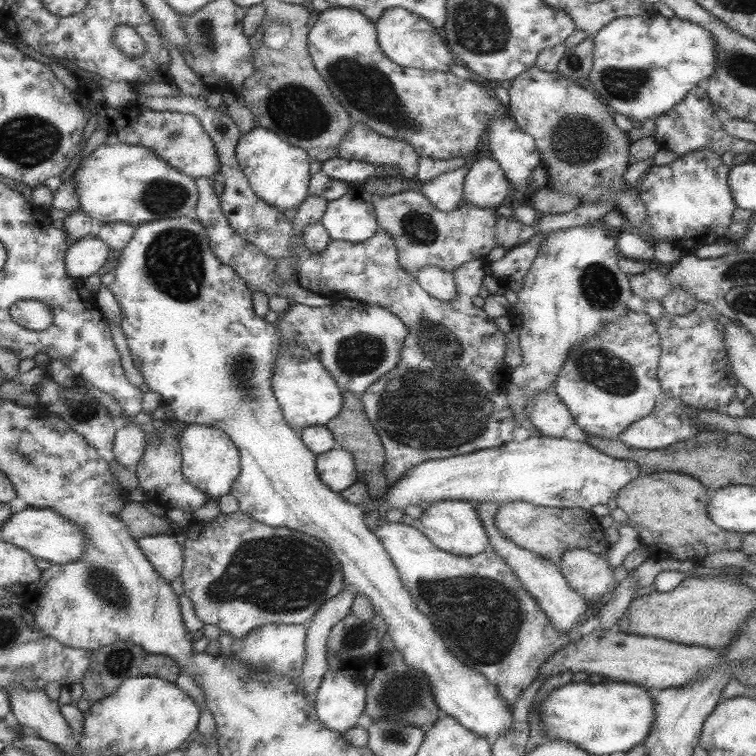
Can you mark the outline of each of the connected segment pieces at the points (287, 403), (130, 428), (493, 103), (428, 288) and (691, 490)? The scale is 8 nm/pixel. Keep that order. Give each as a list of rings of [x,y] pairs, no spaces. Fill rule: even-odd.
[[[283,344],[279,348],[279,356],[273,366],[271,388],[285,418],[285,424],[295,432],[311,426],[325,426],[327,422],[331,422],[331,418],[339,414],[343,406],[343,390],[335,384],[331,374],[315,358],[315,354],[309,354],[297,344]]]
[[[127,424],[115,432],[113,440],[113,460],[121,466],[135,466],[147,448],[147,434],[141,426]]]
[[[349,8],[323,10],[307,34],[307,48],[315,70],[329,84],[331,94],[345,108],[345,112],[351,118],[351,124],[361,124],[385,138],[407,142],[407,146],[411,146],[411,150],[419,158],[433,158],[433,160],[465,158],[481,144],[485,130],[491,118],[495,116],[495,108],[499,108],[497,98],[491,98],[485,92],[485,88],[479,88],[469,80],[461,80],[451,72],[427,72],[417,68],[403,68],[391,62],[377,44],[375,24],[359,10],[349,10]]]
[[[425,266],[415,274],[417,286],[431,298],[437,298],[439,302],[451,302],[455,298],[455,274],[445,272],[435,266]]]
[[[657,472],[647,476],[637,476],[633,482],[617,492],[615,504],[627,516],[627,524],[639,534],[645,548],[651,544],[673,560],[701,560],[707,554],[719,550],[739,550],[743,534],[727,532],[717,528],[707,516],[709,490],[687,474]]]

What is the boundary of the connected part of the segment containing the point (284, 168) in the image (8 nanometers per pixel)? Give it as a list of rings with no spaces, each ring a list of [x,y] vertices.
[[[253,128],[247,134],[241,134],[237,146],[235,146],[235,160],[241,174],[247,178],[247,184],[251,192],[273,206],[279,214],[285,210],[299,208],[309,198],[309,156],[301,148],[291,146],[289,142],[281,140],[275,132],[269,132],[265,128]]]

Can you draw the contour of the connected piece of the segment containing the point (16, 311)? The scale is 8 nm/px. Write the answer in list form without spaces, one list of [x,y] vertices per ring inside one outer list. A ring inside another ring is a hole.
[[[23,300],[23,302],[15,302],[9,308],[9,316],[13,322],[17,322],[27,330],[45,330],[47,326],[51,326],[53,312],[43,302]]]

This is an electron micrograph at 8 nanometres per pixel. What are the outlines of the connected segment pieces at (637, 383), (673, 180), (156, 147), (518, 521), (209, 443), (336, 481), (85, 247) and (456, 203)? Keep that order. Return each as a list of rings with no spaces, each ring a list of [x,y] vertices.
[[[629,310],[625,316],[617,318],[615,322],[609,322],[595,338],[581,342],[569,352],[567,362],[557,374],[553,392],[567,406],[567,410],[573,416],[573,424],[577,424],[585,436],[615,440],[619,434],[623,434],[623,430],[627,430],[633,422],[645,418],[655,408],[655,398],[661,394],[657,378],[659,356],[661,356],[659,334],[655,332],[651,318],[645,312]]]
[[[709,150],[687,152],[685,156],[677,158],[667,166],[651,166],[635,186],[635,192],[645,204],[645,214],[647,214],[643,236],[651,234],[653,238],[671,240],[681,250],[681,254],[693,254],[697,248],[713,244],[719,236],[727,232],[727,228],[731,226],[733,210],[737,208],[727,186],[727,174],[729,174],[729,168],[721,164],[721,154],[715,154]]]
[[[135,100],[129,102],[121,110],[121,126],[113,130],[111,140],[129,144],[129,146],[141,146],[159,160],[163,160],[173,170],[179,170],[179,174],[185,174],[191,180],[207,178],[211,174],[219,174],[219,160],[215,146],[207,132],[203,132],[197,118],[191,114],[179,114],[179,112],[159,112],[159,110],[147,110],[139,106]]]
[[[509,502],[495,510],[495,526],[501,536],[509,538],[515,546],[521,546],[533,554],[539,554],[553,564],[561,562],[561,556],[567,550],[589,550],[597,556],[605,556],[609,550],[609,542],[603,538],[603,528],[599,526],[599,518],[593,516],[591,510],[563,510],[563,508],[545,508],[533,506],[529,502]]]
[[[187,426],[183,434],[177,436],[177,444],[181,448],[181,474],[191,486],[203,490],[211,500],[217,500],[231,492],[231,486],[239,476],[241,466],[239,450],[227,434],[209,426]]]
[[[333,448],[315,458],[315,468],[323,484],[327,484],[333,492],[347,490],[357,482],[357,470],[353,456],[343,448]]]
[[[85,236],[73,242],[65,252],[65,270],[73,280],[95,276],[109,254],[109,246],[95,236]]]
[[[459,166],[441,176],[435,176],[429,182],[417,184],[419,194],[425,196],[435,210],[453,212],[463,204],[463,182],[467,170],[469,170],[467,166]]]

